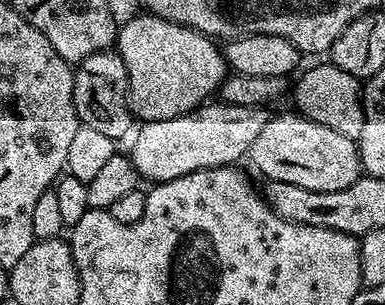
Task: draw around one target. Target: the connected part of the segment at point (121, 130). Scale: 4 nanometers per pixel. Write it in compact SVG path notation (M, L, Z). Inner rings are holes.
M109 50L90 54L90 58L79 61L75 65L72 81L74 82L72 97L77 121L106 134L106 138L117 142L123 141L123 136L127 137L133 127L134 117L128 102L126 66L122 62L119 51ZM128 127L130 127L129 132Z

